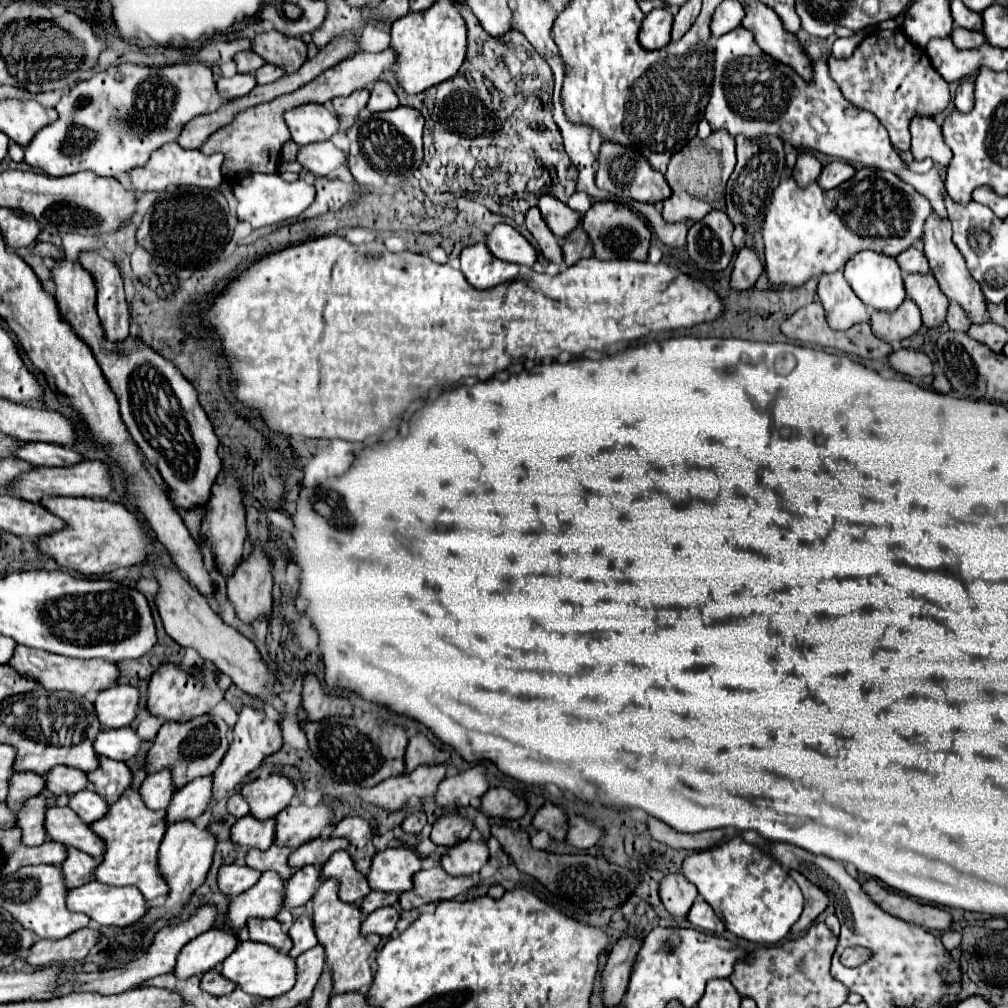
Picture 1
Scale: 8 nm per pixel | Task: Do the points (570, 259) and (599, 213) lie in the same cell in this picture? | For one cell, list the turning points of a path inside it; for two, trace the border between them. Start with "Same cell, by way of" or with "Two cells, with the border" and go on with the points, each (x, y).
Two cells, with the border (581, 225), (582, 228), (584, 228), (584, 230), (588, 233), (590, 244), (592, 244), (594, 249), (594, 256)

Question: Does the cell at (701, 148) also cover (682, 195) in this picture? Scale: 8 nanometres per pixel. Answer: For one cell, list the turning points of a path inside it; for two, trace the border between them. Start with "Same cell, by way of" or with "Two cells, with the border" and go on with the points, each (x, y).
Same cell, by way of (680, 193)

